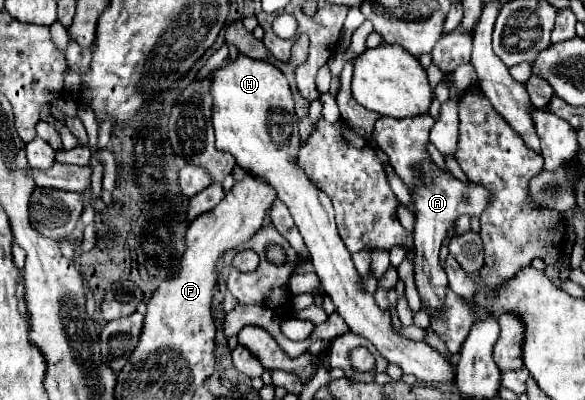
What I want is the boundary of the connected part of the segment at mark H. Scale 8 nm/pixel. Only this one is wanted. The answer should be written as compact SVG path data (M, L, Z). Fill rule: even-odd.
M239 53L237 59L227 59L219 69L215 69L211 79L211 97L211 123L215 129L217 149L231 153L235 161L253 175L265 177L265 181L269 181L269 185L273 185L277 191L277 197L289 207L291 217L295 219L295 225L309 247L311 263L321 287L331 297L335 311L343 317L349 331L369 339L389 363L399 365L403 373L411 373L419 381L451 381L455 377L453 365L427 343L395 333L389 309L379 309L373 295L365 293L351 253L337 233L335 213L329 197L321 193L297 167L297 151L301 147L297 131L299 119L293 109L293 95L285 75L267 61L251 59Z

